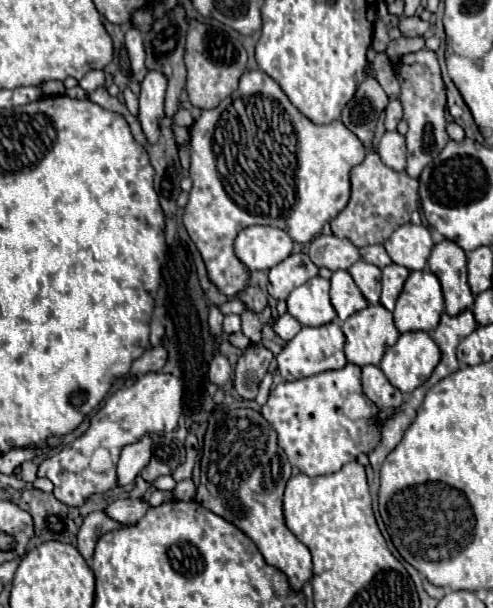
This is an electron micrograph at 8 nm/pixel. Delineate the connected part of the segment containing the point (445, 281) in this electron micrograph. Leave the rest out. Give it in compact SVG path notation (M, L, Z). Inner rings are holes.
M450 240L436 244L432 248L428 268L442 284L448 316L458 316L458 312L472 308L474 296L466 282L466 254L458 244Z

